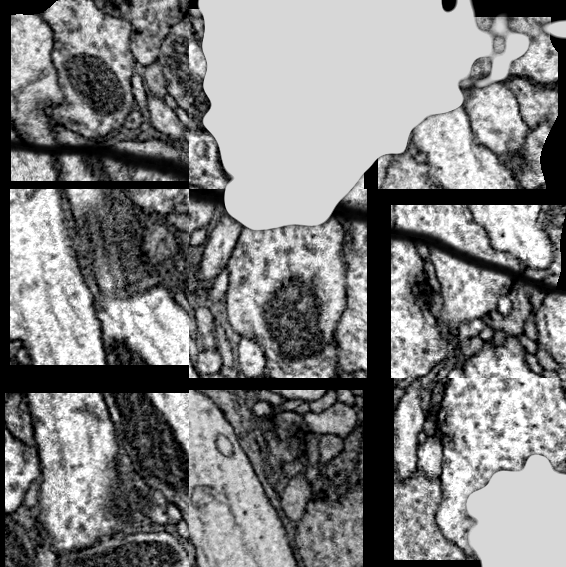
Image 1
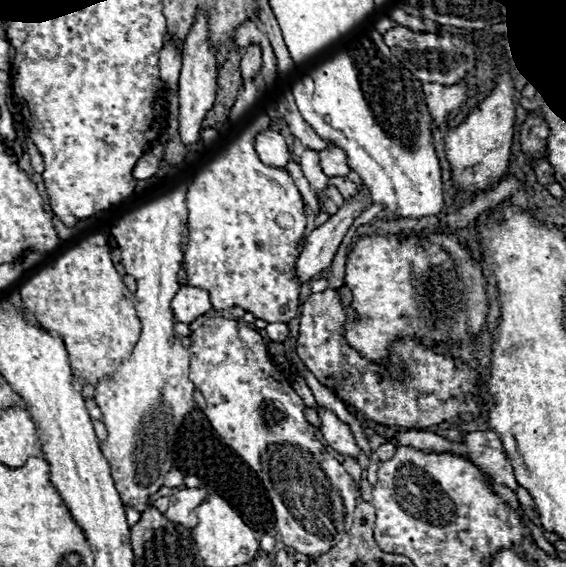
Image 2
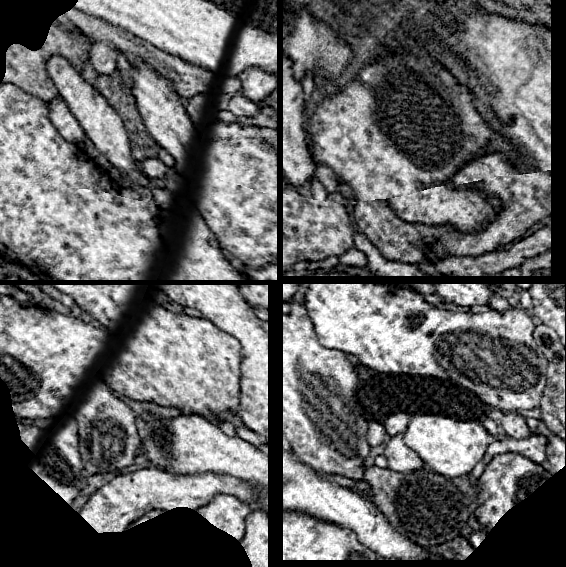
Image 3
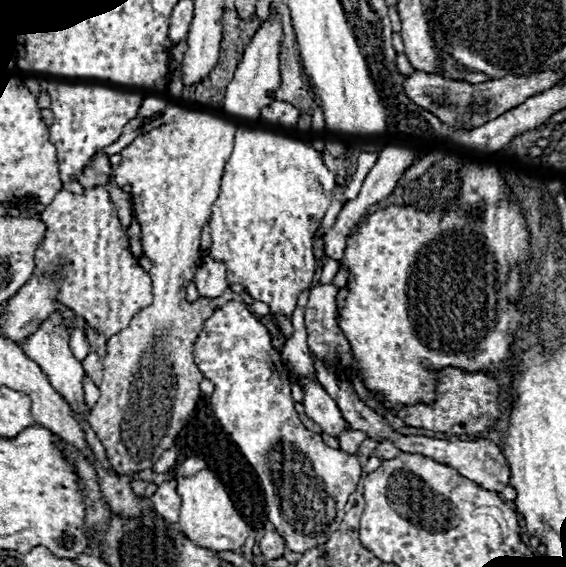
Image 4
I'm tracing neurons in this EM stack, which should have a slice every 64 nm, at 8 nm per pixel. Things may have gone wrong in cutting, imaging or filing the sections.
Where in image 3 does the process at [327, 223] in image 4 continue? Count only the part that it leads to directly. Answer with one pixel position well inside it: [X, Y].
[269, 135]

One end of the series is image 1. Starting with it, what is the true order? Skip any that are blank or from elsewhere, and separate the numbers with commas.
1, 2, 3, 4

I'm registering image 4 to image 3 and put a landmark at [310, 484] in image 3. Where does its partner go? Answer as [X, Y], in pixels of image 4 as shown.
[84, 449]

